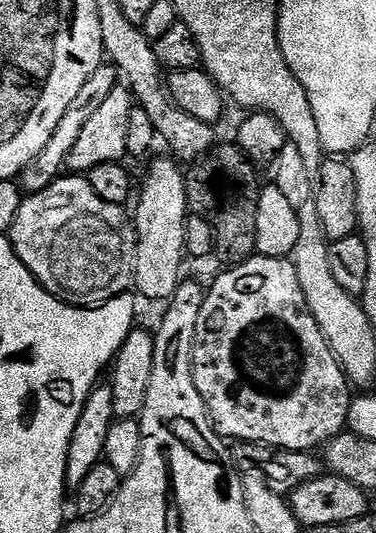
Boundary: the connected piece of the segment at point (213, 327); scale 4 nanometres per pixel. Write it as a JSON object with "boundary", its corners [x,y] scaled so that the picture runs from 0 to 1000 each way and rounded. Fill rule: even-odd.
{"boundary":[[[676,480],[601,507],[609,508],[569,525],[566,538],[561,535],[553,538],[540,563],[540,578],[529,585],[529,608],[519,615],[519,645],[513,647],[513,711],[519,728],[529,728],[529,743],[540,743],[545,764],[556,767],[556,786],[590,822],[628,826],[633,831],[684,831],[734,837],[742,842],[824,848],[862,839],[867,829],[880,827],[920,805],[928,790],[934,719],[920,709],[912,690],[899,683],[894,668],[880,660],[848,608],[838,608],[838,593],[827,593],[816,578],[816,563],[806,555],[806,540],[795,540],[795,518],[785,510],[777,490],[769,484]]]}

